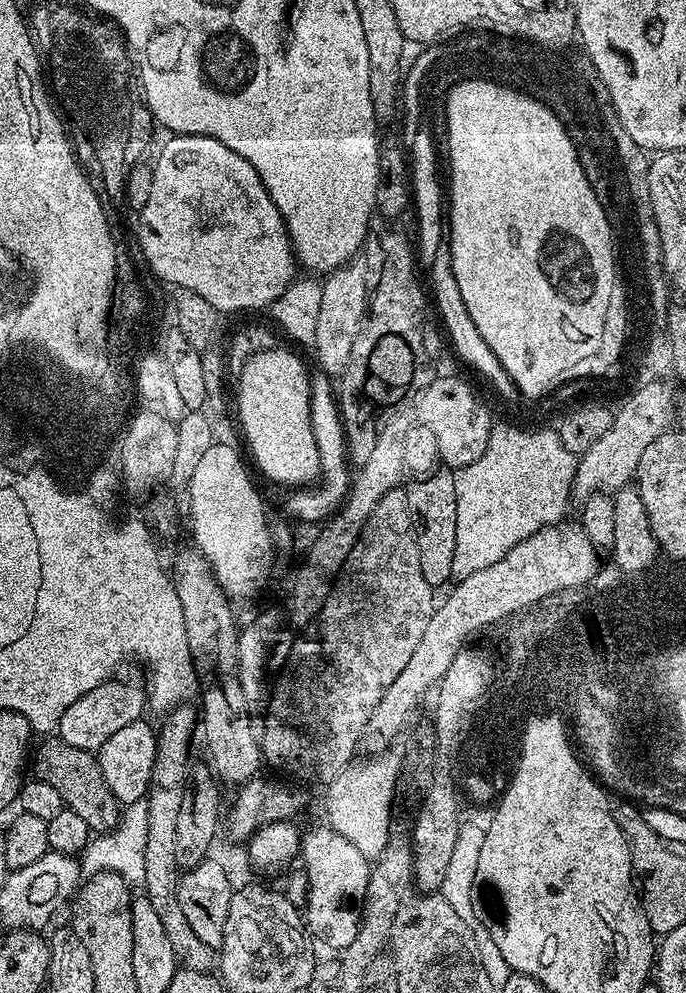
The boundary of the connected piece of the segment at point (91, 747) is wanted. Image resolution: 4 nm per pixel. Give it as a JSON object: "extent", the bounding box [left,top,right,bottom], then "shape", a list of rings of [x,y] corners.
{"extent":[58,678,146,754],"shape":[[[113,678],[102,682],[94,690],[82,694],[66,714],[62,714],[58,737],[70,746],[76,746],[80,750],[88,751],[93,754],[99,753],[110,734],[115,734],[122,730],[122,726],[130,726],[130,722],[141,719],[146,712],[146,692],[132,680],[119,680]]]}

